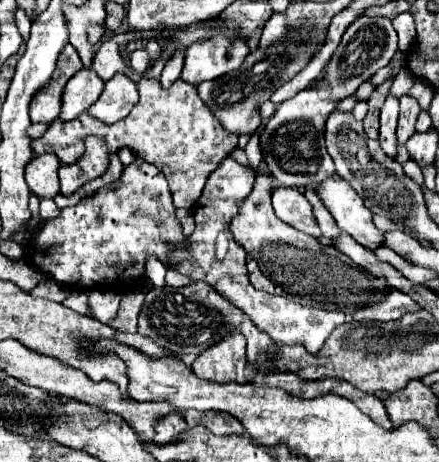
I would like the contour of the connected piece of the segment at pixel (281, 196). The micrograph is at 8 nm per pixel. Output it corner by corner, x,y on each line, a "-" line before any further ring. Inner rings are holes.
277,188
273,192
273,208
275,208
275,214
289,226
313,238
321,238
321,230
319,230
319,224
315,222
311,204
305,200
305,196
299,190

